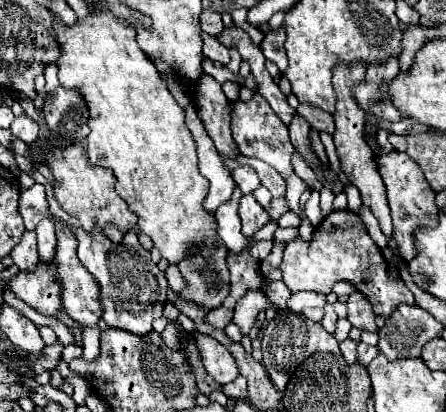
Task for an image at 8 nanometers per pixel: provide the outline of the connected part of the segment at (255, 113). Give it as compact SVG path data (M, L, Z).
M255 92L249 102L235 102L233 104L231 130L233 130L233 140L237 142L239 152L243 156L251 156L251 158L259 158L259 160L267 162L285 178L285 182L287 182L285 202L287 202L289 210L299 212L299 198L307 190L307 184L295 174L295 170L291 166L291 156L293 156L295 148L289 140L287 126L279 120L279 116L275 116L275 112L269 108L269 104L265 102L265 98L259 92Z

